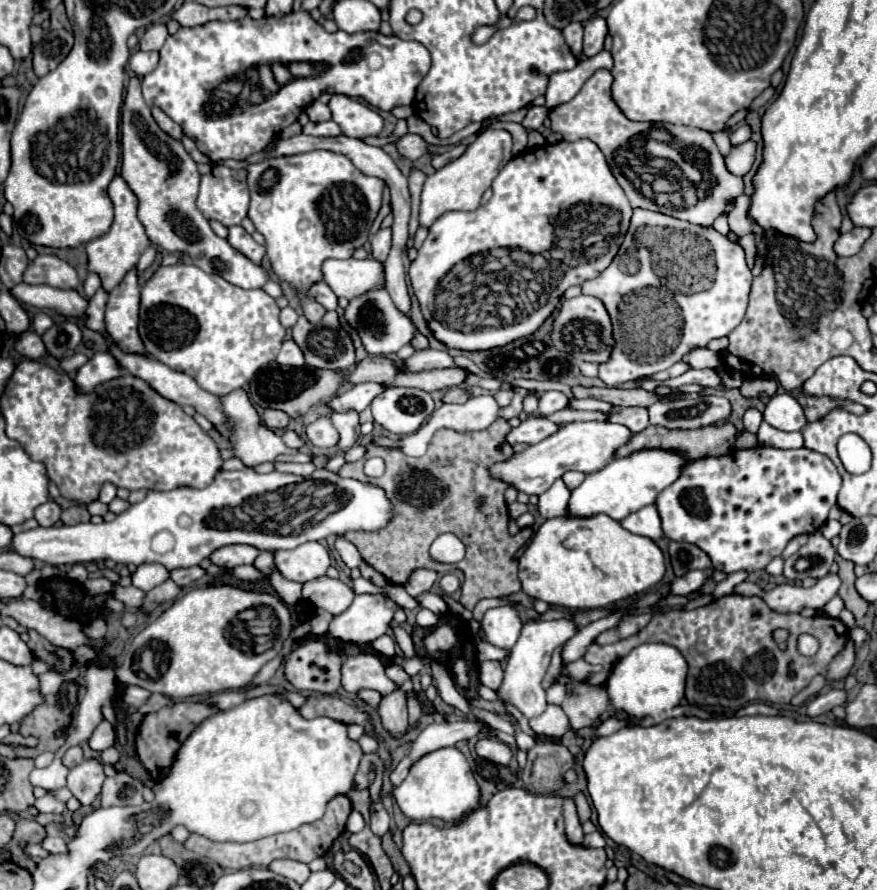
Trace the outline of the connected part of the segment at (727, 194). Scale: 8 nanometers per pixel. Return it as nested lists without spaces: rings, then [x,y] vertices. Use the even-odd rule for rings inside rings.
[[[606,69],[596,71],[572,101],[550,109],[548,117],[552,121],[552,131],[560,133],[566,141],[594,141],[606,155],[606,161],[632,207],[658,211],[696,225],[712,225],[716,217],[728,215],[734,209],[734,199],[744,195],[744,183],[742,177],[726,171],[724,157],[712,135],[696,127],[674,125],[670,127],[672,131],[668,131],[670,141],[658,141],[652,131],[668,125],[630,121],[620,107],[616,107],[610,89],[612,73]],[[690,151],[704,151],[706,159],[692,159],[688,157]]]

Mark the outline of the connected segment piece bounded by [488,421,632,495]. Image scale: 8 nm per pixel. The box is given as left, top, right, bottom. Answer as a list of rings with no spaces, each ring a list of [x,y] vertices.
[[[588,421],[588,423],[568,423],[558,433],[546,437],[536,445],[528,445],[524,451],[512,453],[508,459],[494,463],[488,473],[494,479],[508,483],[510,487],[524,491],[526,495],[542,495],[558,477],[566,471],[594,473],[600,471],[614,459],[614,451],[630,441],[632,433],[624,425],[608,421]]]

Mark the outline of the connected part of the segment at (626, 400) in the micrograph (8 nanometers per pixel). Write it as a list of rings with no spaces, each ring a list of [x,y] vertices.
[[[572,387],[574,397],[584,399],[600,399],[612,405],[640,405],[640,407],[650,407],[652,403],[660,401],[662,395],[656,391],[644,391],[644,389],[608,389],[608,387]]]

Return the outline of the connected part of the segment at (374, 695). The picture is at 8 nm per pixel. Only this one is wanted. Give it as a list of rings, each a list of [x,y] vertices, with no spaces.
[[[364,689],[364,691],[360,691],[358,697],[360,697],[364,703],[368,703],[372,709],[376,709],[376,707],[380,705],[380,699],[382,699],[382,695],[380,695],[378,691],[372,691],[372,689]]]

